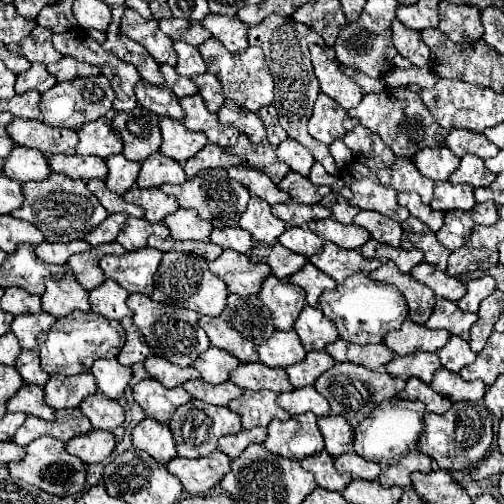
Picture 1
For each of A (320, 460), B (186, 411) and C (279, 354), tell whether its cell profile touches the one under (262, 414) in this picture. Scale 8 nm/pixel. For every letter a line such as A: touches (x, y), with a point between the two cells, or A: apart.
A: apart
B: touches (237, 415)
C: apart

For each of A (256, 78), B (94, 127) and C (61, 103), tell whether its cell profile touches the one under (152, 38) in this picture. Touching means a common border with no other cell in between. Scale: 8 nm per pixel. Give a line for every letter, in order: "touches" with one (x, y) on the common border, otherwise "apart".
A: apart
B: apart
C: apart

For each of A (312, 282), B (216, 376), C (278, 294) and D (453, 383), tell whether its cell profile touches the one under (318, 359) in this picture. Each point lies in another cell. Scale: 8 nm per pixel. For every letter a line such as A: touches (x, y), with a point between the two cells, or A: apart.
A: apart
B: apart
C: apart
D: apart

